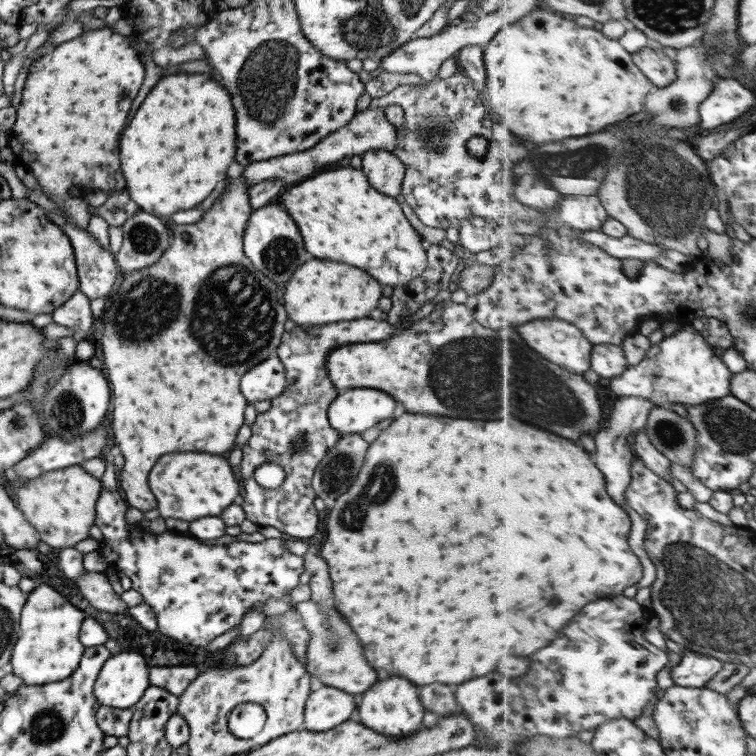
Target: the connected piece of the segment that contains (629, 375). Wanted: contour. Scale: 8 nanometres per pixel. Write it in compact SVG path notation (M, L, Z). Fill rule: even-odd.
M690 326L663 338L648 350L645 360L630 367L619 376L610 379L610 389L620 397L640 396L652 400L655 407L672 409L679 404L701 406L711 404L713 399L732 394L734 374L722 357L715 354L714 346L697 329Z

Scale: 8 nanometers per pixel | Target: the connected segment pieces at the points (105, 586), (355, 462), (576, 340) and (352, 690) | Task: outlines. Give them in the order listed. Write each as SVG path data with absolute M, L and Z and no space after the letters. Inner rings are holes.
M87 571L74 578L73 581L83 599L96 610L113 614L129 610L121 601L120 596L117 596L111 589L104 572L94 573Z
M361 433L340 435L336 443L325 453L325 456L317 463L312 474L312 489L317 498L337 498L343 494L353 478L357 476L357 470L363 462L368 444L361 439Z
M549 318L522 324L519 332L529 346L533 346L539 354L545 352L545 358L559 364L561 368L575 374L585 374L591 368L591 354L595 345L583 334L579 326L560 318Z
M310 599L297 603L295 609L301 617L303 629L309 633L309 642L305 649L306 673L315 678L320 686L335 687L352 695L364 693L375 682L375 672L365 662L361 654L361 644L357 642L357 636L351 632L349 624L337 614L333 606L325 606L323 610L323 606L313 604Z

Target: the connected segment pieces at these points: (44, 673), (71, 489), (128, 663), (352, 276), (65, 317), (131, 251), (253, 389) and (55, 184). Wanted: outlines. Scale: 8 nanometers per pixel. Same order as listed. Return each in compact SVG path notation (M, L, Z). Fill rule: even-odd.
M41 583L26 594L20 611L18 636L11 646L9 672L21 678L25 686L39 686L69 677L81 661L84 646L79 643L78 633L84 613L72 606L51 586Z
M80 465L68 466L59 470L52 470L38 477L24 481L17 490L17 508L23 518L37 531L41 542L52 548L76 547L79 541L87 538L87 530L93 524L95 516L95 505L100 493L101 483L89 475Z
M120 651L109 656L92 686L93 696L100 706L130 709L150 685L149 668L135 651Z
M309 260L301 264L293 272L293 276L285 282L283 306L289 320L293 320L295 324L313 326L313 324L329 324L369 316L379 296L381 286L373 278L369 278L369 274L365 274L363 270L339 262Z
M75 291L61 306L50 312L52 322L71 328L73 332L85 332L94 321L89 301L81 291Z
M139 211L120 226L122 243L114 255L121 272L143 270L152 265L169 248L170 226L166 220Z
M265 358L251 370L247 370L239 380L239 390L249 403L271 400L285 388L285 369L281 361Z
M107 27L83 31L79 36L56 45L49 54L29 65L20 103L15 108L15 122L9 133L9 149L18 164L24 166L33 177L67 178L65 182L55 178L39 178L41 182L37 184L44 195L64 212L64 219L77 228L87 226L88 206L80 197L67 193L71 186L97 188L101 191L124 190L117 160L117 140L131 100L143 82L143 72L143 64L131 48L131 39Z

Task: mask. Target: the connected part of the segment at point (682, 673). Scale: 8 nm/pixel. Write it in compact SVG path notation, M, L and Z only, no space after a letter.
M685 648L685 655L672 668L672 680L677 686L703 688L717 672L721 672L723 661L707 657L700 652Z

